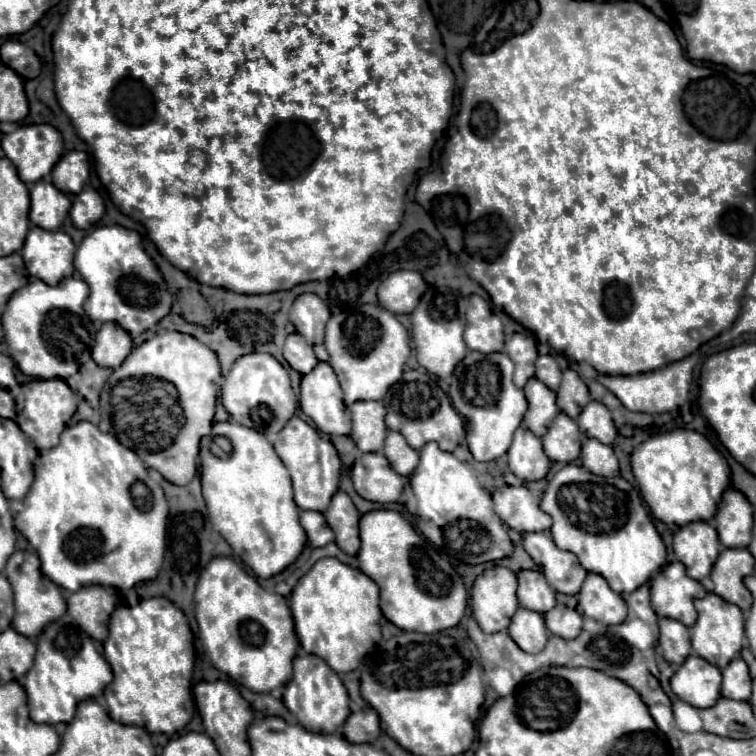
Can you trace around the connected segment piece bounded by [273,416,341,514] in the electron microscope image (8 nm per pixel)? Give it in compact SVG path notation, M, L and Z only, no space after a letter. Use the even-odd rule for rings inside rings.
M293 416L287 426L277 434L275 440L275 452L289 470L291 478L291 490L295 490L295 502L299 506L299 514L305 510L317 510L325 512L329 506L329 498L317 498L319 490L337 490L339 484L339 458L335 454L335 447L328 435L311 428L301 418ZM327 444L327 446L325 446ZM293 478L293 488L292 488Z

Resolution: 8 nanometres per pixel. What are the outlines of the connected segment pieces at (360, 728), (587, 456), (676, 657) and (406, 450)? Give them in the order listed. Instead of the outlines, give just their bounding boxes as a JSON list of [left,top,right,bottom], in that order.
[[341,708,379,744],[581,438,619,476],[659,618,691,666],[385,432,419,476]]

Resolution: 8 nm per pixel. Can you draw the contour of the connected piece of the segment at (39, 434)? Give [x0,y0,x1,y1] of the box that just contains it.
[15,378,78,454]

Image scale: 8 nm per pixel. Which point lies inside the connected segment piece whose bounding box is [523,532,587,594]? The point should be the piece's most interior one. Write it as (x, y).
(562, 570)

